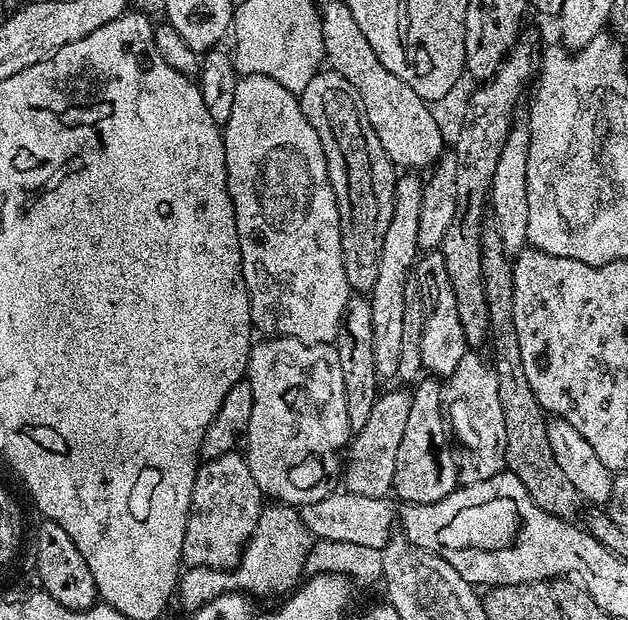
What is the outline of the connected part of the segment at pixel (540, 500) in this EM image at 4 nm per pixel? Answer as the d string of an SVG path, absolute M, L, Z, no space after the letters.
M490 214L485 215L482 226L482 282L490 319L488 327L490 363L498 378L498 398L501 399L502 418L505 423L505 467L522 482L531 500L540 509L556 517L575 519L574 516L576 514L578 516L581 511L582 501L574 486L559 469L558 462L554 461L550 440L546 435L548 421L546 414L534 396L530 382L527 381L526 370L523 369L521 346L517 326L514 324L512 263L509 253L505 252L502 246L498 226Z

